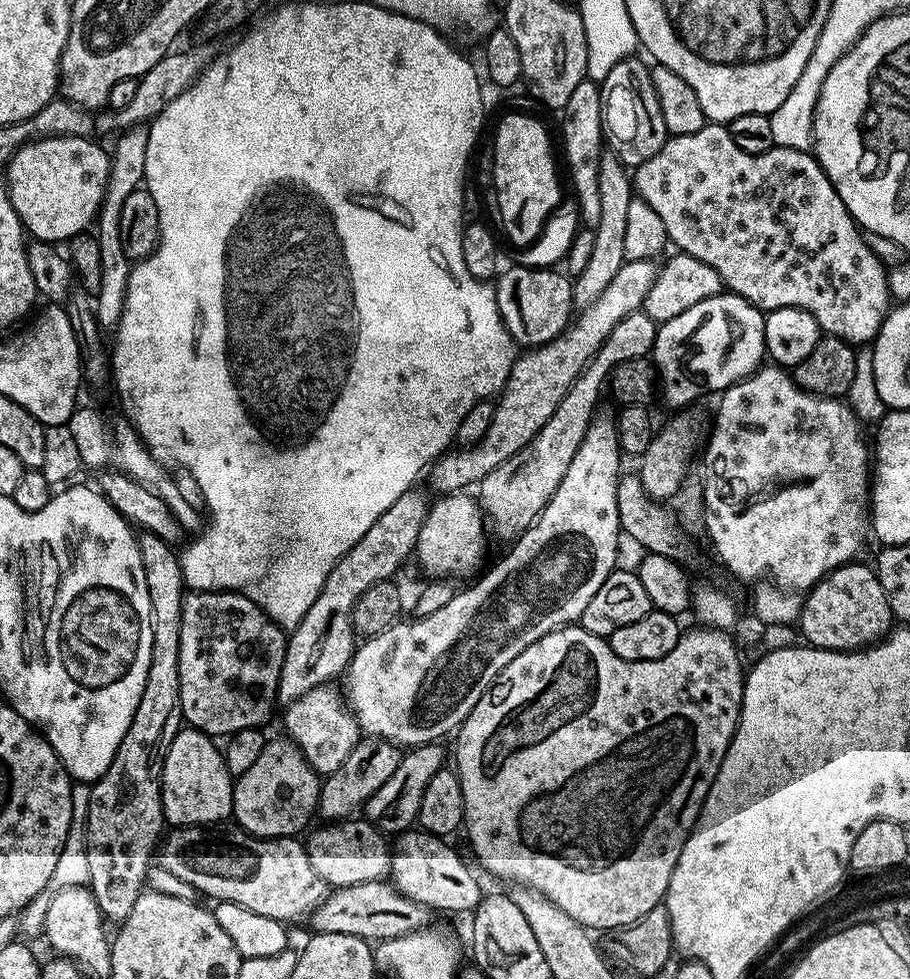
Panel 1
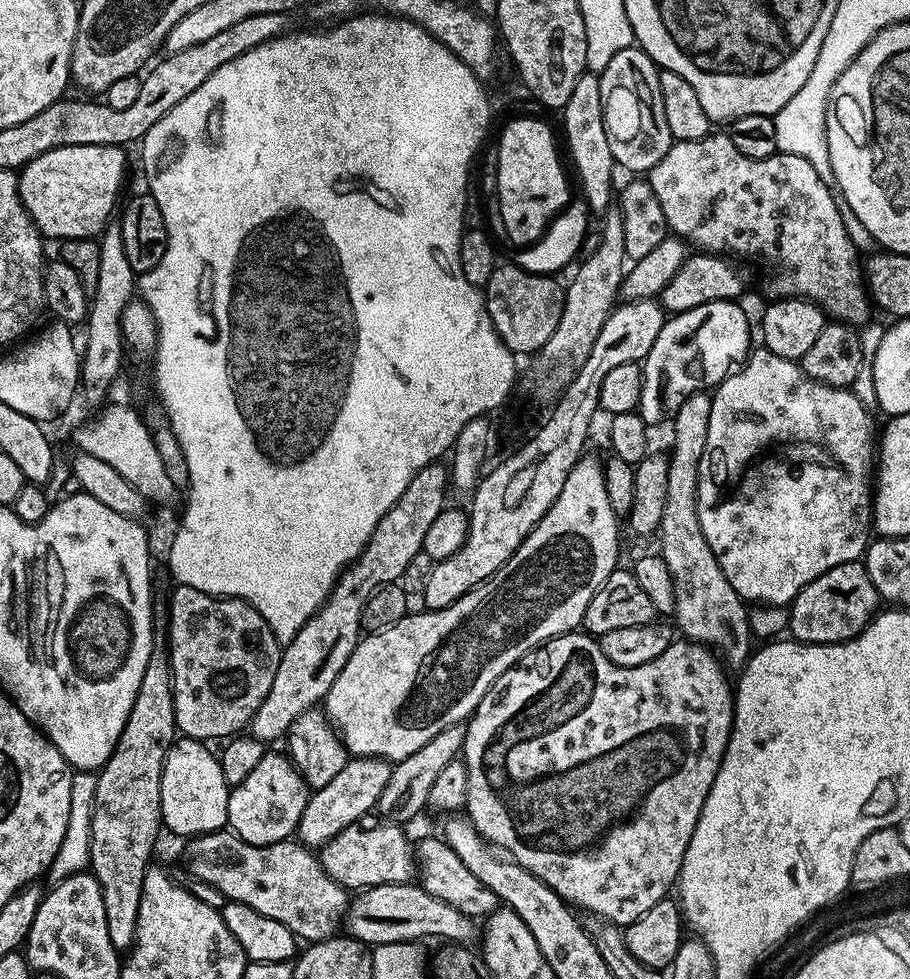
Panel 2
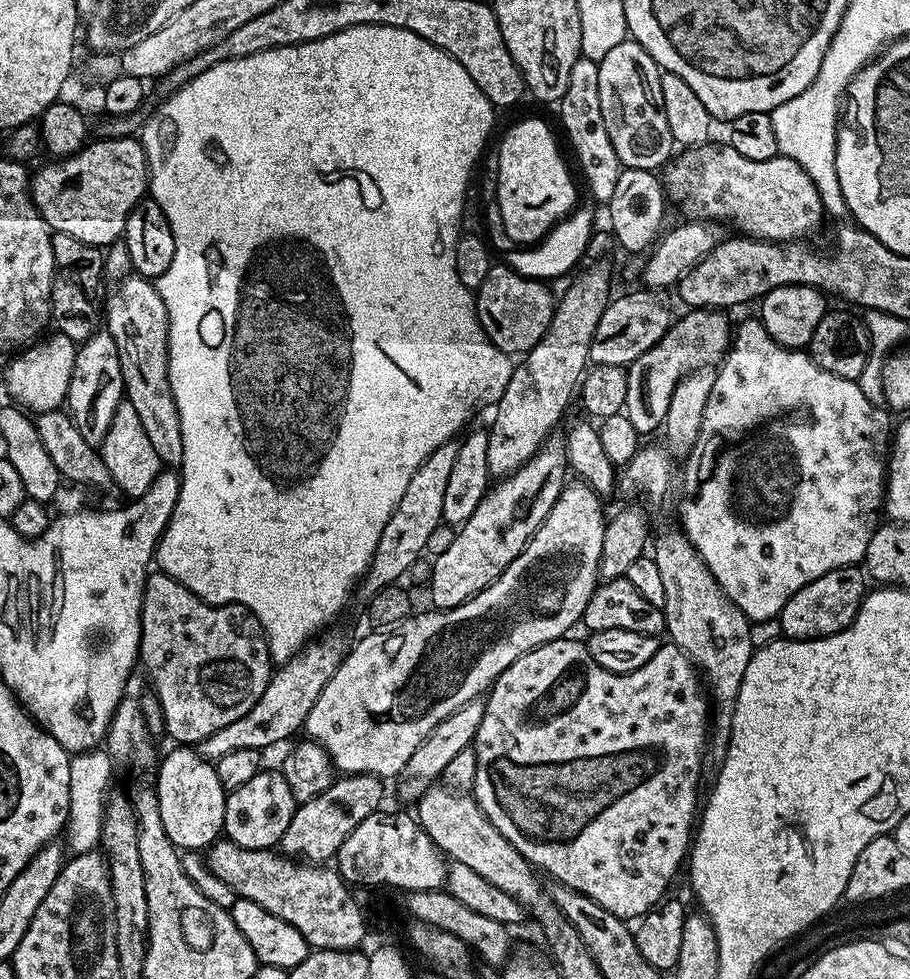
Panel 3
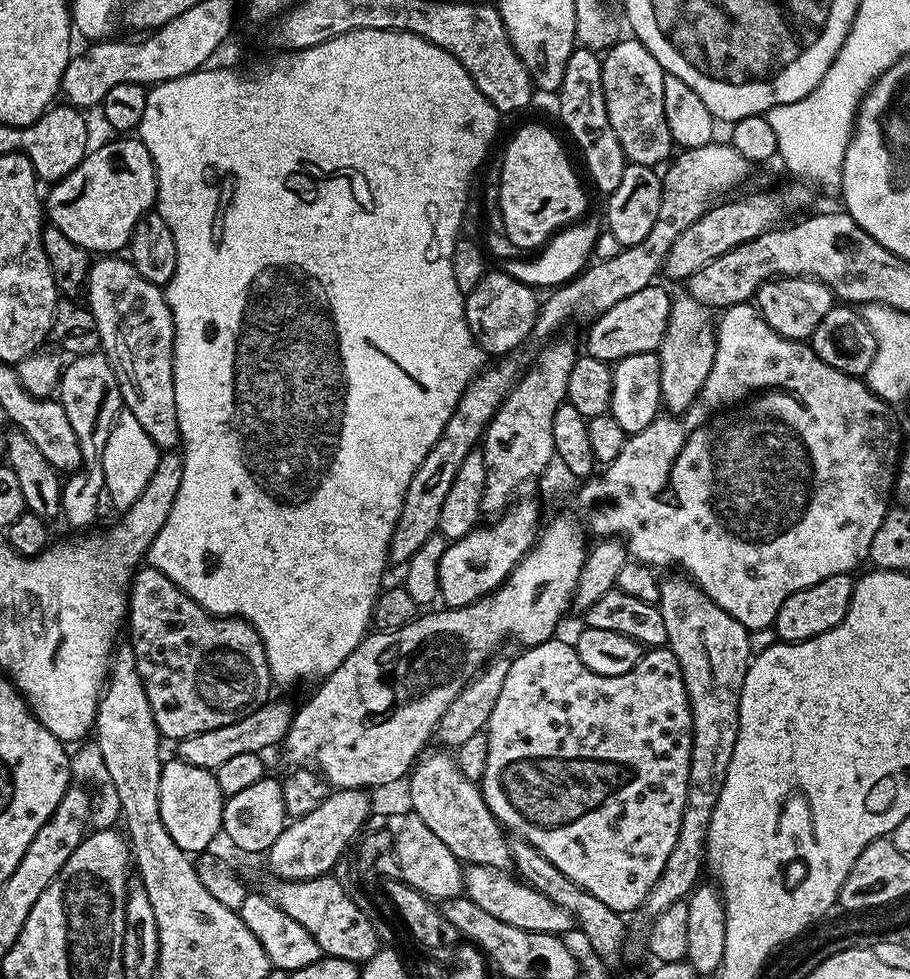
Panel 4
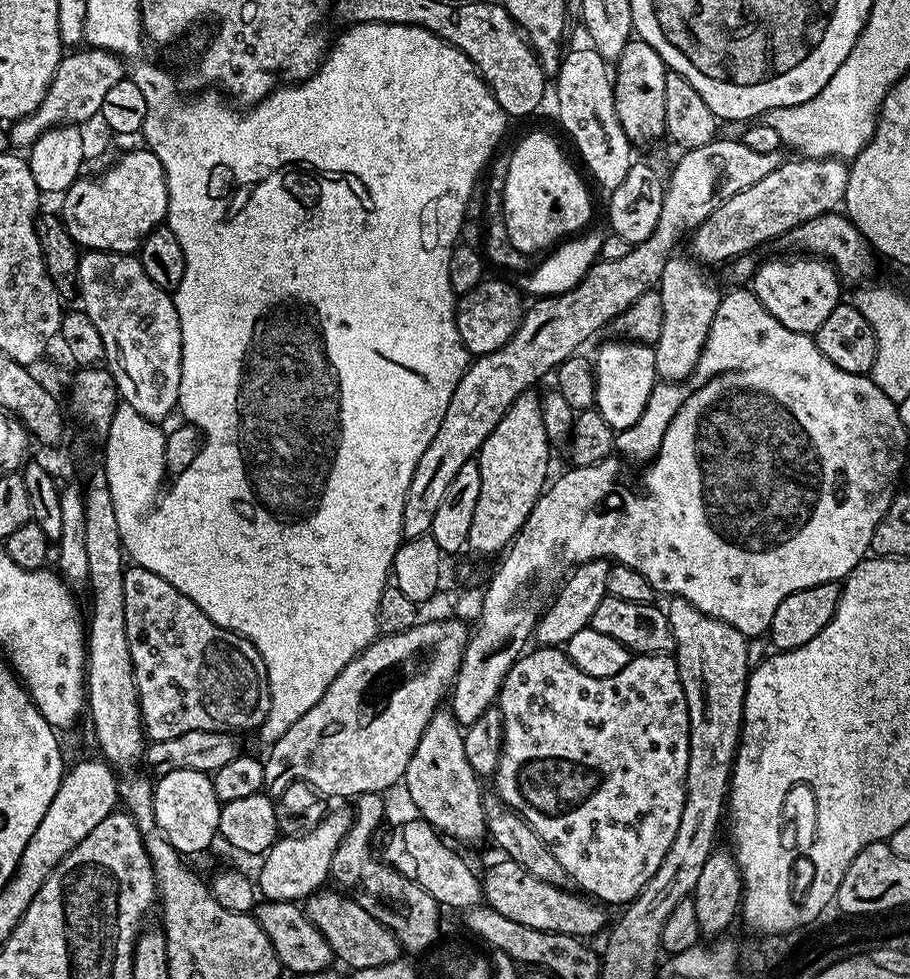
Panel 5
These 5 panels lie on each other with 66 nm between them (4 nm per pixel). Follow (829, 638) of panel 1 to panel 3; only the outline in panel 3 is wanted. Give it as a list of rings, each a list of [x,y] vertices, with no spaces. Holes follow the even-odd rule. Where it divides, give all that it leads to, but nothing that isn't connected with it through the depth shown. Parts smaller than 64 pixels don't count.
[[[856,566],[830,570],[822,574],[822,578],[814,578],[810,586],[802,586],[802,590],[798,590],[798,594],[794,594],[790,602],[782,606],[778,617],[781,633],[789,640],[817,640],[838,634],[850,626],[852,619],[860,612],[860,604],[866,595],[864,580],[865,573]]]

